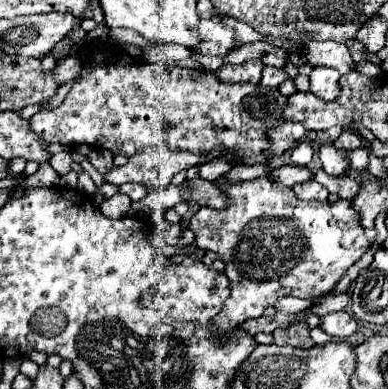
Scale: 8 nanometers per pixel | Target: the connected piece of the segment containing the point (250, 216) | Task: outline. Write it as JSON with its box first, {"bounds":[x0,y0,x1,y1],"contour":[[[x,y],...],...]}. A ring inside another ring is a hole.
{"bounds":[189,178,369,330],"contour":[[[267,178],[223,184],[219,188],[227,194],[229,208],[199,208],[189,222],[189,228],[195,232],[195,246],[219,254],[225,262],[225,274],[231,282],[231,296],[227,298],[221,314],[213,318],[213,330],[231,330],[249,318],[263,316],[265,308],[273,306],[279,296],[313,298],[327,294],[369,248],[369,240],[365,238],[357,212],[351,210],[349,200],[337,200],[335,204],[301,202],[291,188],[279,186]]]}

